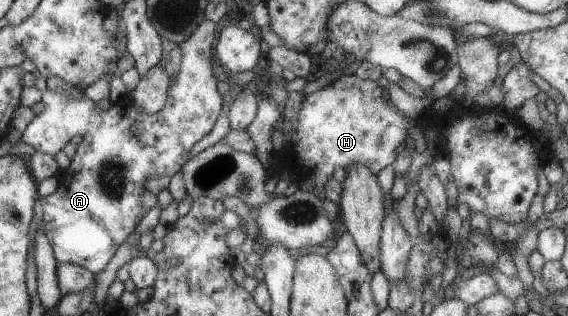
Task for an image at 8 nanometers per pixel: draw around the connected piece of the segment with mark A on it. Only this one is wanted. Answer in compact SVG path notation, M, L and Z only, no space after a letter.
M205 20L192 32L192 37L189 40L186 40L183 44L180 44L179 47L182 49L182 63L180 64L180 70L177 75L170 77L170 83L168 84L168 90L166 90L166 105L161 113L148 114L148 112L142 112L138 106L134 106L132 98L128 94L125 94L117 103L113 105L108 110L103 110L99 107L98 102L90 100L85 94L85 90L74 86L76 90L72 92L72 96L68 96L66 92L51 92L46 90L41 92L42 99L44 103L44 111L39 115L35 116L34 120L26 126L26 130L22 132L21 142L24 142L32 146L37 152L40 153L50 153L50 154L59 154L63 147L70 141L74 136L82 136L82 142L78 146L78 151L73 160L68 163L68 176L69 178L62 178L62 184L58 186L56 192L50 194L50 196L40 197L40 202L42 202L42 208L44 209L44 231L48 241L52 244L53 254L56 258L56 261L60 264L76 264L86 268L89 272L92 272L94 275L98 275L107 265L110 263L111 259L116 254L120 245L122 245L128 236L136 230L140 219L147 213L141 205L141 199L143 197L143 191L147 190L144 186L146 182L146 176L168 176L172 178L175 174L180 172L184 167L184 164L190 160L190 150L192 146L204 138L206 134L209 134L210 131L214 128L220 112L222 112L222 95L218 92L218 78L214 76L214 64L217 64L215 58L215 44L218 38L218 33L221 29L221 25L211 22L210 20Z

